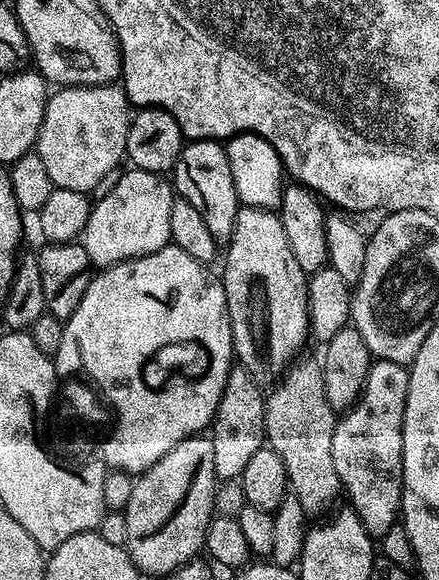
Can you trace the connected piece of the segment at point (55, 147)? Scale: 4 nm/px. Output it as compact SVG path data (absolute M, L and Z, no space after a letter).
M121 84L67 85L51 92L36 152L44 159L55 189L90 195L108 171L123 164L132 106Z

